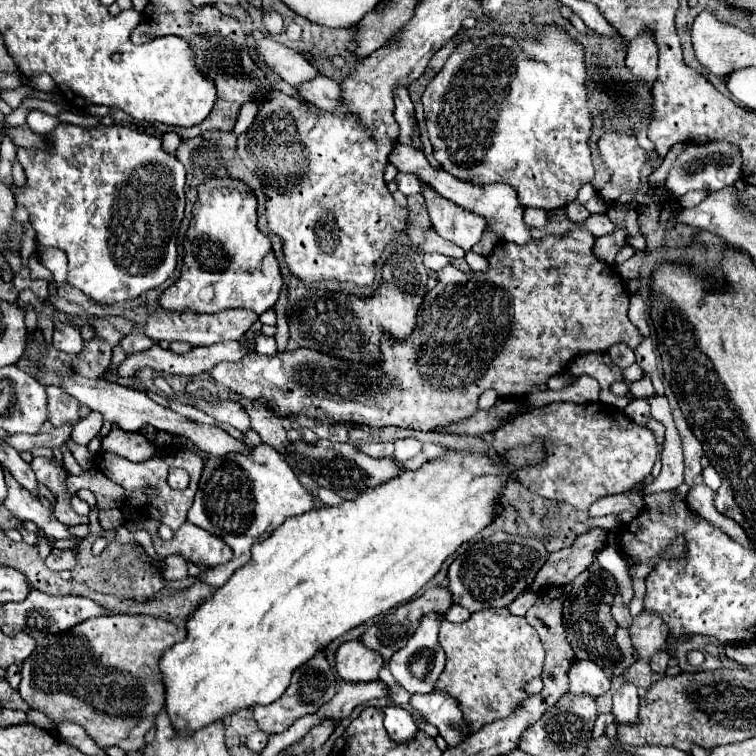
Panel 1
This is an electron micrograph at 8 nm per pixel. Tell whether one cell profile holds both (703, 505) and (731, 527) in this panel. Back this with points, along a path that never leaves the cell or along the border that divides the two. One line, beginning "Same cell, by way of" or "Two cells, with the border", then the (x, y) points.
Same cell, by way of (717, 520)

